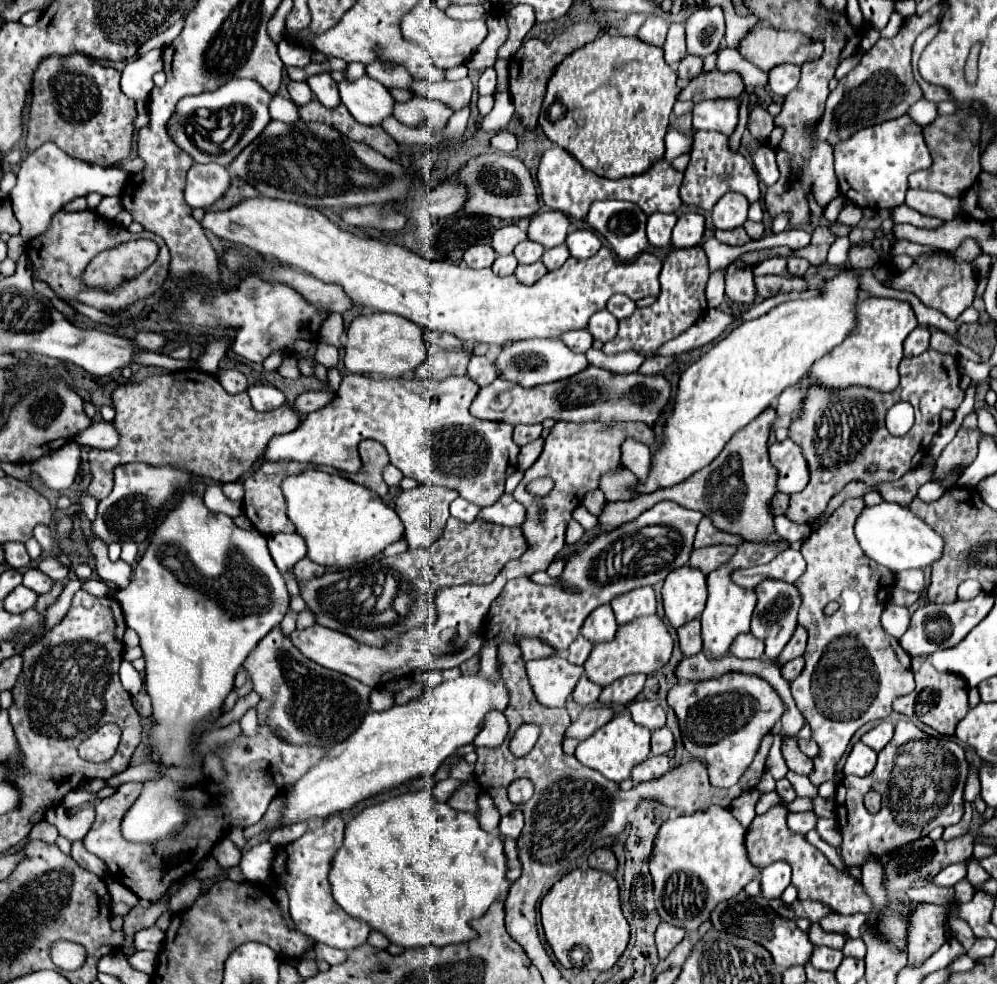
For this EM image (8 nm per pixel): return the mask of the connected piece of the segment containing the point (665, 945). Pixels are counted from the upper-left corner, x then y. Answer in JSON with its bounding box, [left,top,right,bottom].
[655,922,685,958]

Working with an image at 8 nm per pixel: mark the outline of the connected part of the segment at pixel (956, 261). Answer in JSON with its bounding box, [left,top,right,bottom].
[883,238,981,320]

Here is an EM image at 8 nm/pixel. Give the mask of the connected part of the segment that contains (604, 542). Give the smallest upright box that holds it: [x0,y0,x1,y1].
[481,500,701,676]

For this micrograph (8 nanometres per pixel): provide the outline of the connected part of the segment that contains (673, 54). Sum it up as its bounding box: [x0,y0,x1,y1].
[665,24,687,70]

